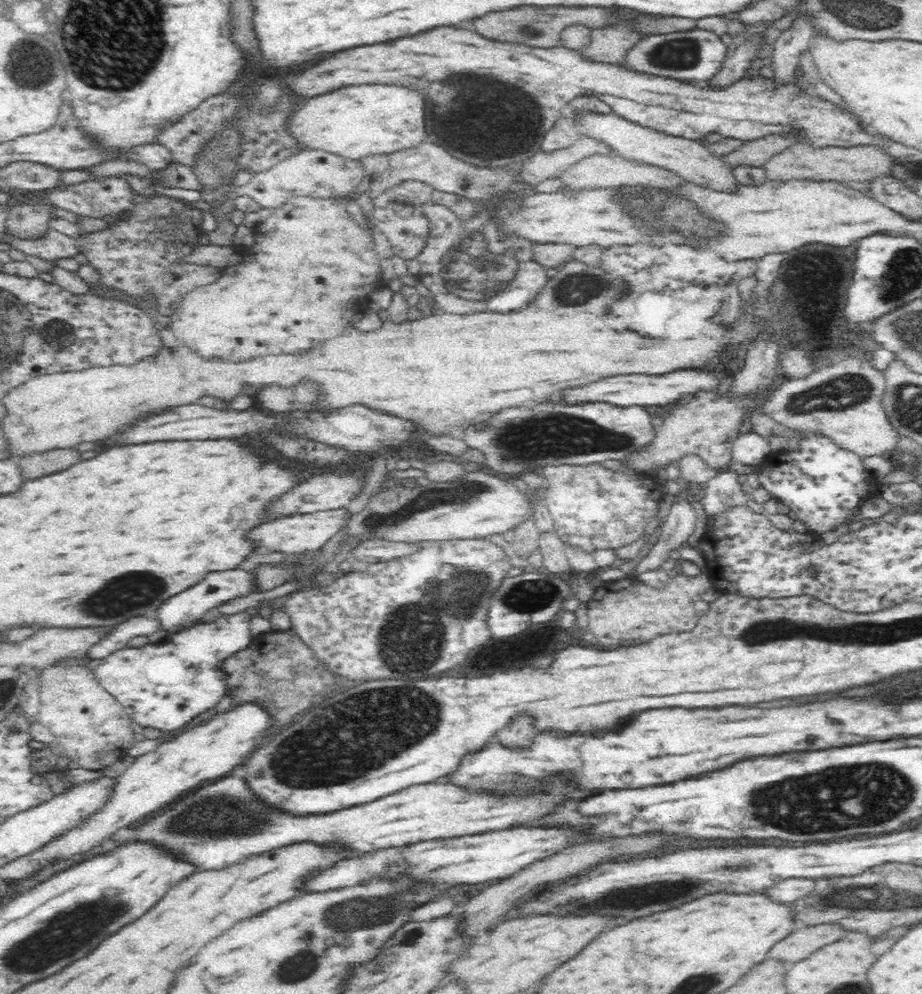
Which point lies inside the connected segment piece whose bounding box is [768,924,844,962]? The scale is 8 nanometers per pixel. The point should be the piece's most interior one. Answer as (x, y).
(799, 944)

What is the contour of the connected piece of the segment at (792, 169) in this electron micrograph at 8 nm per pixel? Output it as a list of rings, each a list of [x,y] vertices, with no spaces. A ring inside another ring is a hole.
[[[808,142],[795,144],[787,148],[786,152],[770,158],[763,167],[765,175],[770,178],[769,181],[786,182],[786,180],[794,180],[794,178],[808,178],[808,180],[846,182],[846,178],[850,178],[850,180],[858,178],[858,182],[862,182],[862,180],[870,182],[878,174],[890,174],[895,161],[891,154],[886,154],[878,146],[854,146],[854,148],[834,148],[834,146],[812,148],[812,146]]]

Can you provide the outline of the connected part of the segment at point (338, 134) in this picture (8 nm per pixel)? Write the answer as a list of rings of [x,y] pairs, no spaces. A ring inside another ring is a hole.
[[[394,84],[346,86],[305,100],[291,116],[292,136],[302,147],[360,160],[368,154],[388,156],[426,142],[424,94]],[[412,94],[412,96],[410,96]]]

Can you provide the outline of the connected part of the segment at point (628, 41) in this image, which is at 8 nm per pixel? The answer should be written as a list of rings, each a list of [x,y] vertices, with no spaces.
[[[628,27],[603,28],[593,32],[587,45],[578,52],[592,63],[620,65],[637,39],[640,37]]]

